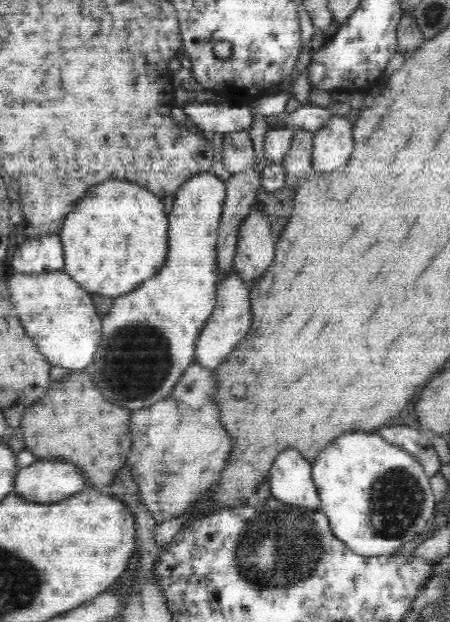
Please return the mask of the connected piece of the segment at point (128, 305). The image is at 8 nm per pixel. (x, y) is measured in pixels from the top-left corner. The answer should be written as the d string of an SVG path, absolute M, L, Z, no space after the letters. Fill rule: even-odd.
M210 169L194 173L192 177L180 186L180 190L177 190L175 197L175 202L173 204L173 209L168 215L169 220L169 231L168 231L168 252L167 259L164 266L157 272L154 276L151 276L148 280L145 280L134 292L130 294L126 293L126 296L120 296L114 302L114 306L110 305L108 312L105 315L101 315L101 333L102 342L98 346L98 354L94 356L92 364L87 367L90 370L90 374L94 376L94 382L100 386L104 398L112 404L118 404L118 406L124 406L124 408L130 408L130 411L136 411L160 400L164 400L170 392L172 392L173 386L180 380L180 376L184 374L184 371L188 368L188 365L192 364L195 360L195 344L199 340L200 331L203 330L207 320L210 319L210 315L213 313L213 308L215 307L215 294L217 291L218 282L218 272L217 272L217 250L216 250L216 240L218 226L220 218L223 216L223 208L225 205L225 200L227 199L227 185L224 185L224 181L218 179L218 177Z

